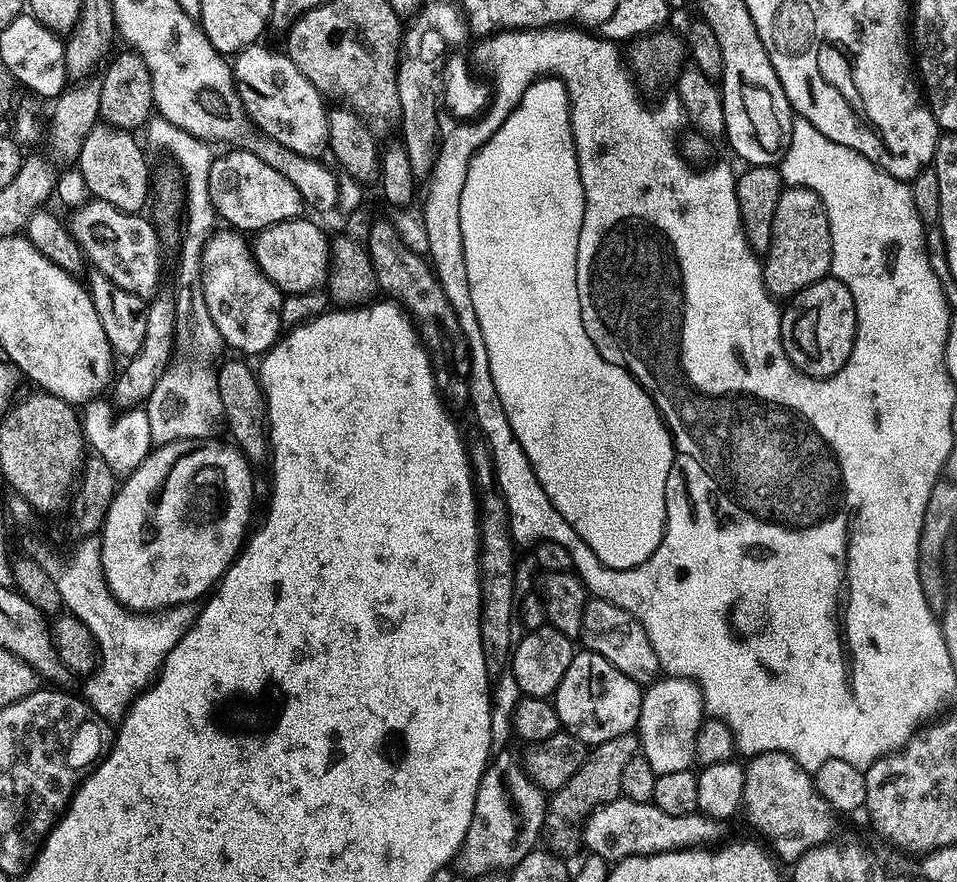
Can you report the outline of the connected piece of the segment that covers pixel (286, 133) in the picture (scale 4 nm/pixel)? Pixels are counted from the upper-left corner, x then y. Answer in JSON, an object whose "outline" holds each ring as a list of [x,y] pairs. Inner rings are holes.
{"outline":[[[272,52],[262,58],[252,58],[252,68],[248,68],[244,60],[237,61],[234,74],[243,88],[241,99],[245,111],[255,123],[259,122],[277,145],[313,158],[321,157],[327,151],[330,130],[323,95],[285,53]],[[296,144],[300,144],[300,148],[296,148]],[[308,144],[312,144],[312,148],[308,148]],[[316,144],[320,144],[320,148],[316,148]]]}

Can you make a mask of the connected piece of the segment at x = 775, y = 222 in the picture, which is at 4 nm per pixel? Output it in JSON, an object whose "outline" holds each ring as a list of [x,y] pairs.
{"outline":[[[785,187],[781,191],[778,202],[774,206],[774,218],[772,219],[772,237],[768,243],[767,252],[762,256],[762,275],[764,277],[764,291],[773,298],[779,296],[792,296],[803,293],[804,289],[819,280],[825,279],[828,272],[834,268],[832,258],[832,239],[830,238],[830,222],[818,194],[814,194],[811,188]]]}

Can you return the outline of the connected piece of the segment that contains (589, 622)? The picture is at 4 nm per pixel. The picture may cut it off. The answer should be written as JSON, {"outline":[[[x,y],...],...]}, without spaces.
{"outline":[[[589,599],[584,605],[582,632],[583,647],[587,651],[602,654],[632,680],[652,682],[657,679],[658,673],[661,671],[658,654],[654,654],[654,646],[650,646],[650,638],[646,634],[646,630],[625,608],[619,608],[617,604],[612,604],[609,600]]]}

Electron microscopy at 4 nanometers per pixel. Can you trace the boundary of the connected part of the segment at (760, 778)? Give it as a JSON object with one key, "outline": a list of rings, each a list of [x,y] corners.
{"outline":[[[757,752],[744,764],[743,811],[772,843],[771,851],[789,862],[797,861],[812,847],[833,835],[837,817],[826,798],[819,795],[813,777],[785,752]]]}

